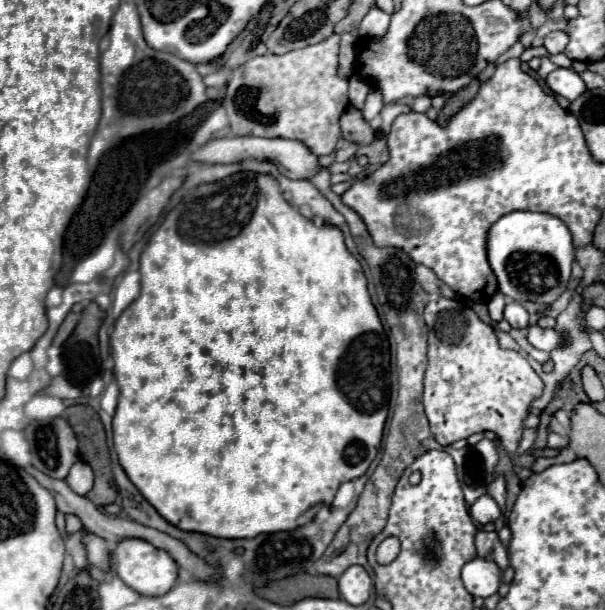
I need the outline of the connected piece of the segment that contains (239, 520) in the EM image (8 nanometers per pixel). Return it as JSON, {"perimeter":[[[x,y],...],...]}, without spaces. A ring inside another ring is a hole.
{"perimeter":[[[240,172],[236,176],[230,176],[228,180],[216,182],[216,184],[206,184],[200,186],[198,190],[194,190],[192,194],[188,194],[174,210],[168,212],[168,216],[164,218],[164,222],[160,224],[160,228],[156,230],[156,234],[152,234],[146,250],[140,256],[140,276],[142,276],[142,292],[138,296],[138,300],[134,300],[124,312],[122,316],[116,320],[114,324],[114,332],[110,336],[110,344],[112,344],[112,358],[114,358],[114,376],[116,382],[120,386],[120,400],[118,400],[118,408],[114,414],[114,422],[112,422],[112,430],[114,430],[114,448],[120,460],[120,466],[124,468],[126,476],[132,480],[132,484],[140,490],[140,494],[156,508],[156,512],[168,520],[170,524],[174,524],[176,528],[184,530],[184,532],[200,532],[200,534],[208,534],[214,538],[256,538],[258,534],[274,534],[274,532],[290,532],[296,530],[298,526],[304,524],[304,514],[308,510],[312,510],[318,504],[330,506],[338,488],[344,482],[356,480],[362,474],[366,474],[370,462],[376,458],[378,448],[380,448],[380,440],[382,440],[382,430],[384,430],[384,422],[386,422],[386,414],[388,414],[388,398],[390,398],[390,352],[388,352],[388,338],[384,334],[384,328],[380,324],[378,312],[370,300],[368,294],[368,286],[366,286],[366,276],[362,272],[360,262],[346,250],[344,246],[344,238],[342,232],[334,226],[316,226],[314,222],[306,220],[294,206],[290,206],[282,192],[278,190],[276,180],[272,180],[272,176],[252,176],[250,172]]]}

